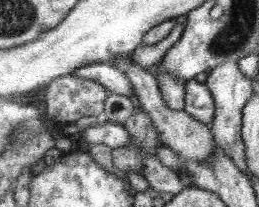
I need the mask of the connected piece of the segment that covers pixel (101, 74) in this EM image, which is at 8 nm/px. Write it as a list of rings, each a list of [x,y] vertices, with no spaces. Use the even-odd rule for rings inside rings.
[[[108,62],[85,64],[85,67],[77,68],[77,72],[73,72],[73,75],[99,83],[106,89],[107,93],[127,96],[127,98],[136,101],[133,87],[127,77],[123,75],[123,71],[119,71],[117,67],[111,67]]]

